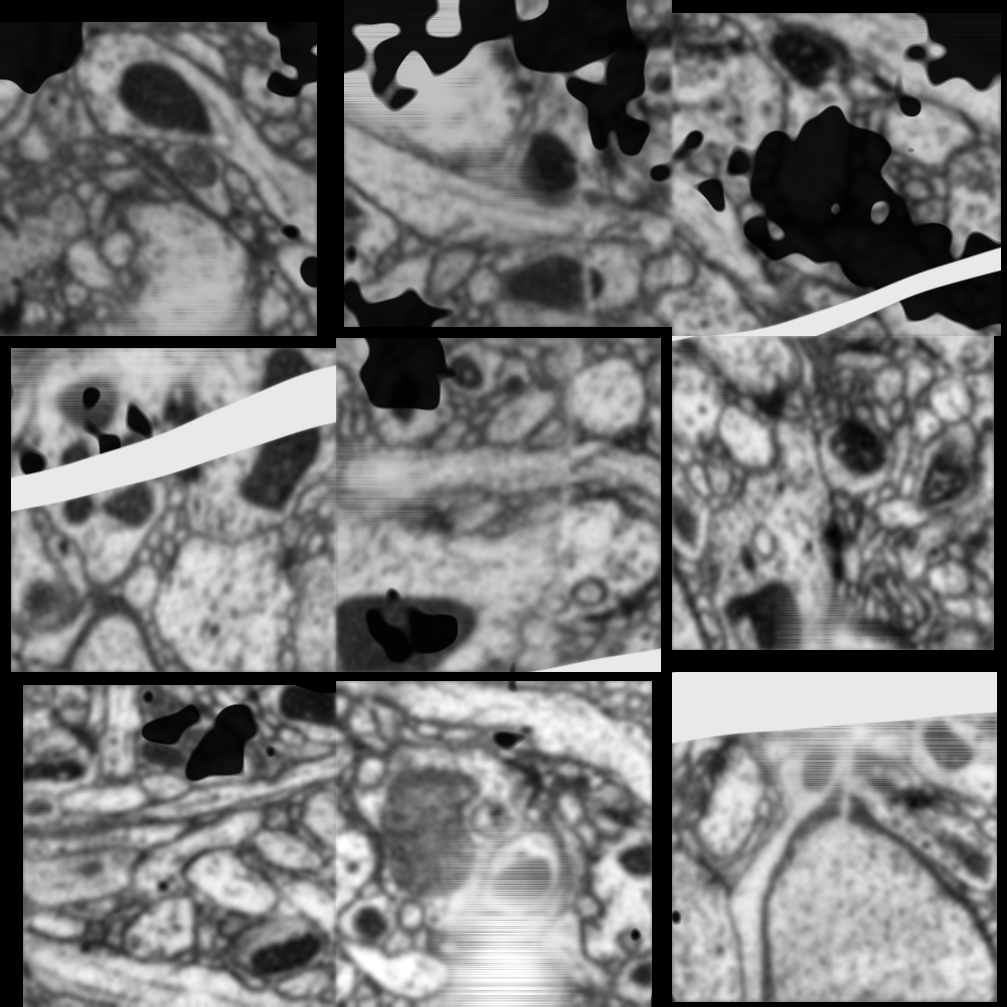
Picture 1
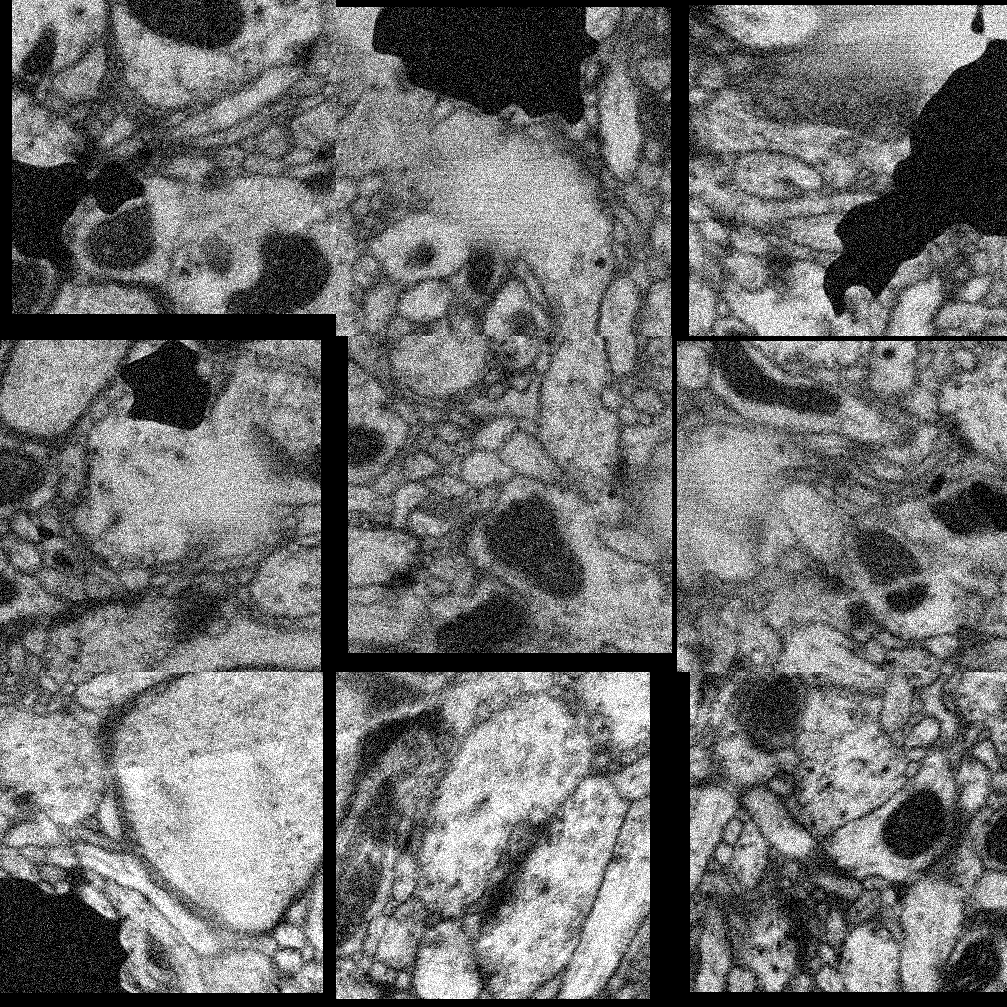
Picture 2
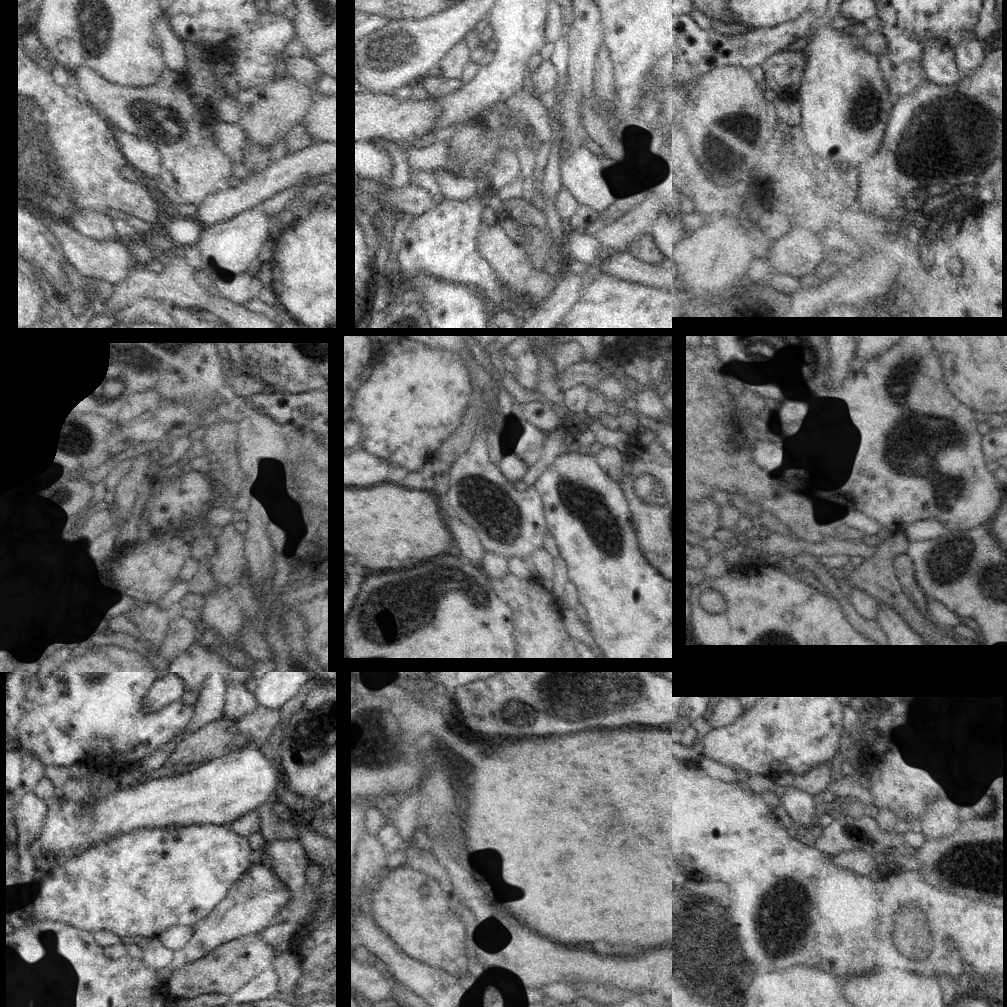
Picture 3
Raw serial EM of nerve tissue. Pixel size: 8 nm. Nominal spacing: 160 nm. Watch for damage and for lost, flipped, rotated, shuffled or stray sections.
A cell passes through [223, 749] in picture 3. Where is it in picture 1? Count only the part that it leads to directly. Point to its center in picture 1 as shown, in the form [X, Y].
[889, 383]

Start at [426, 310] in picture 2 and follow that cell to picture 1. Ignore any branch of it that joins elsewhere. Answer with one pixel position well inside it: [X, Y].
[116, 250]

